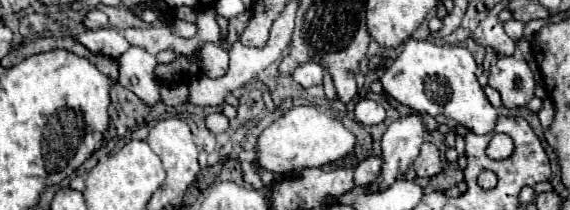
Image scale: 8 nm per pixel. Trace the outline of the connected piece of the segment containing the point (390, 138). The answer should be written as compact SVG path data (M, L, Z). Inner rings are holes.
M415 112L409 116L401 116L399 120L387 126L381 138L385 164L379 178L373 182L373 188L385 188L407 172L407 168L417 158L419 146L423 144L423 134L425 122Z

